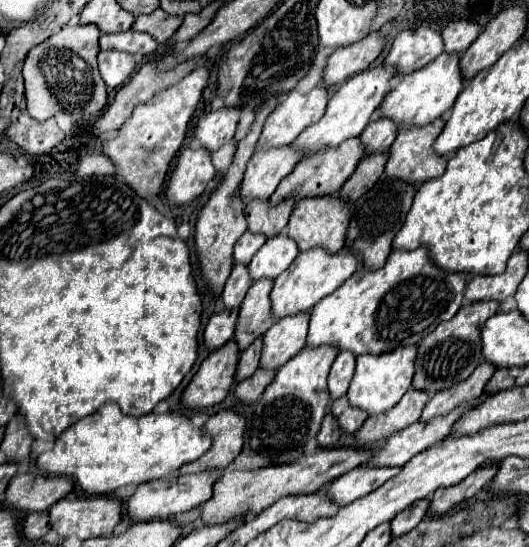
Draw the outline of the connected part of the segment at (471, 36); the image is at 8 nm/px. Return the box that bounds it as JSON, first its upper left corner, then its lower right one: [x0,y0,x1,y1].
[442,20,480,54]

